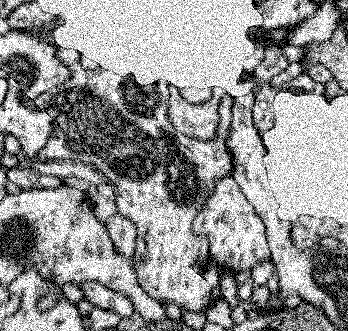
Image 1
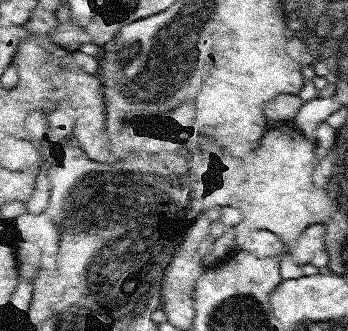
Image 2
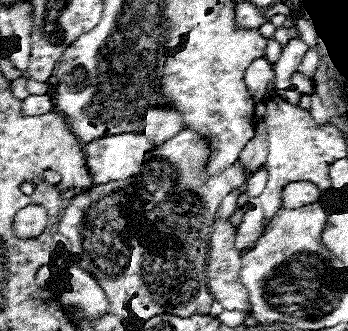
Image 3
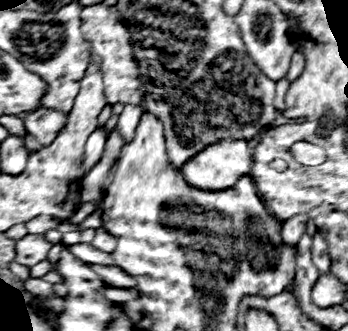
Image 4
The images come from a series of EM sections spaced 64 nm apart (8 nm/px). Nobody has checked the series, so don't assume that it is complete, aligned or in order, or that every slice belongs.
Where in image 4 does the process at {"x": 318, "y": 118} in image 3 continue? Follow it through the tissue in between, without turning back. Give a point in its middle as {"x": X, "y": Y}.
{"x": 16, "y": 232}

